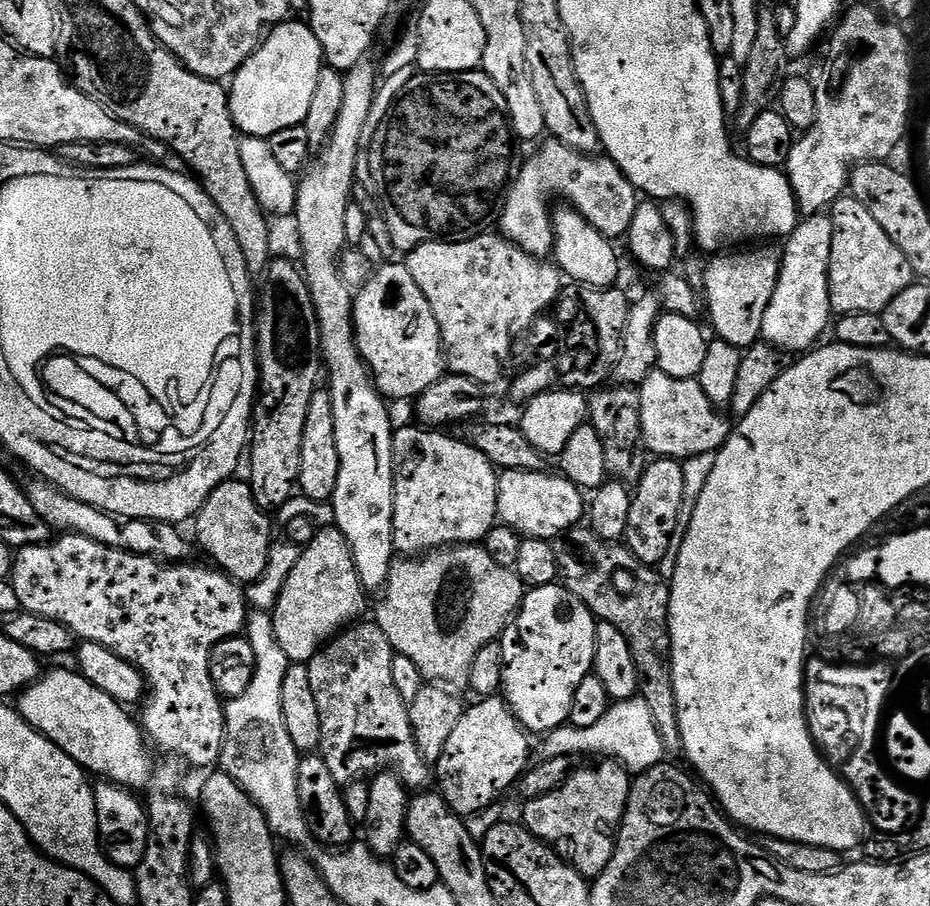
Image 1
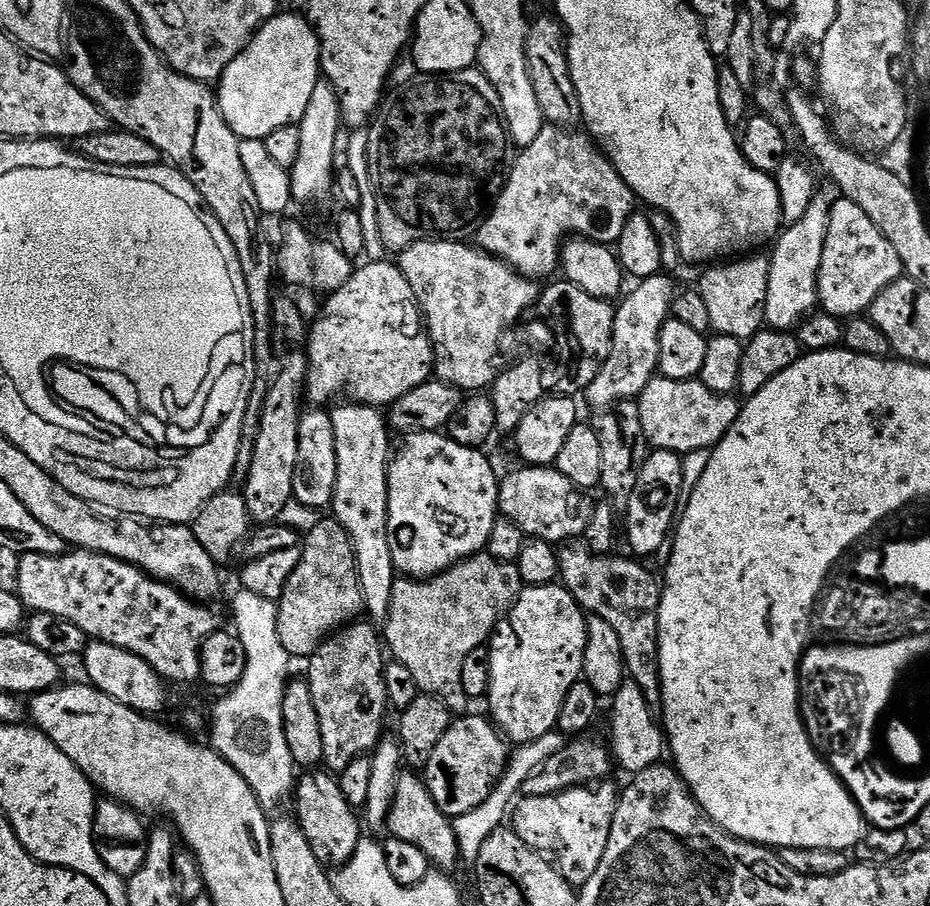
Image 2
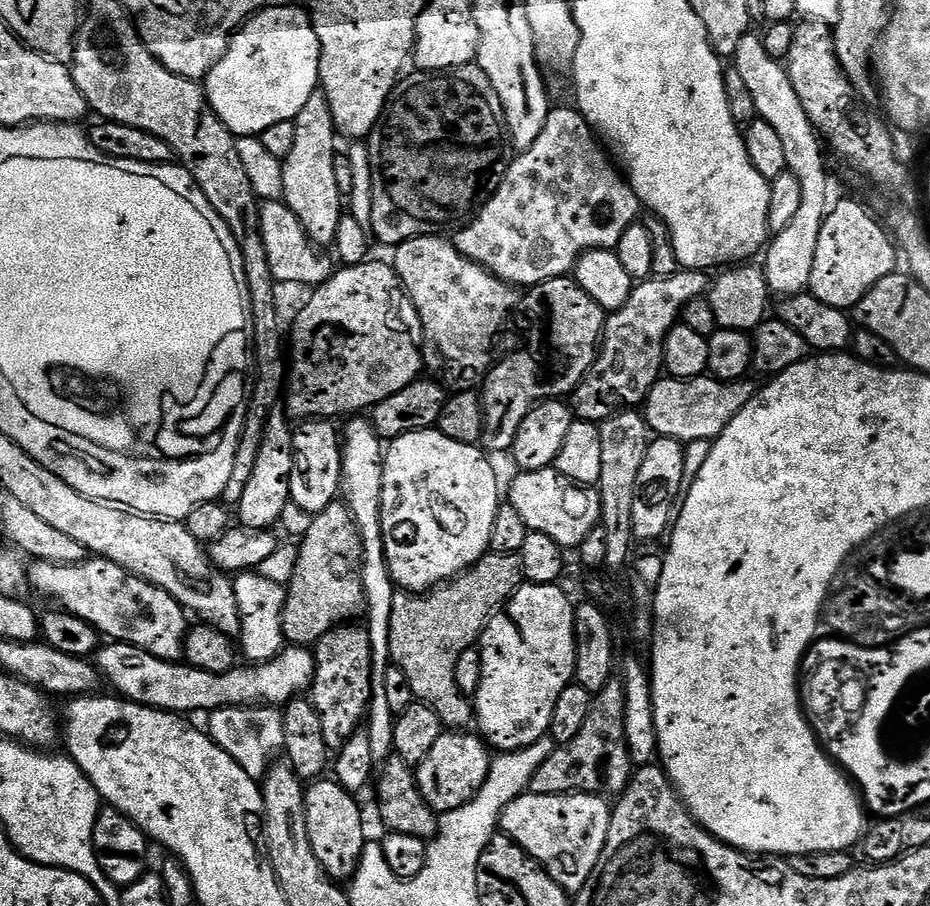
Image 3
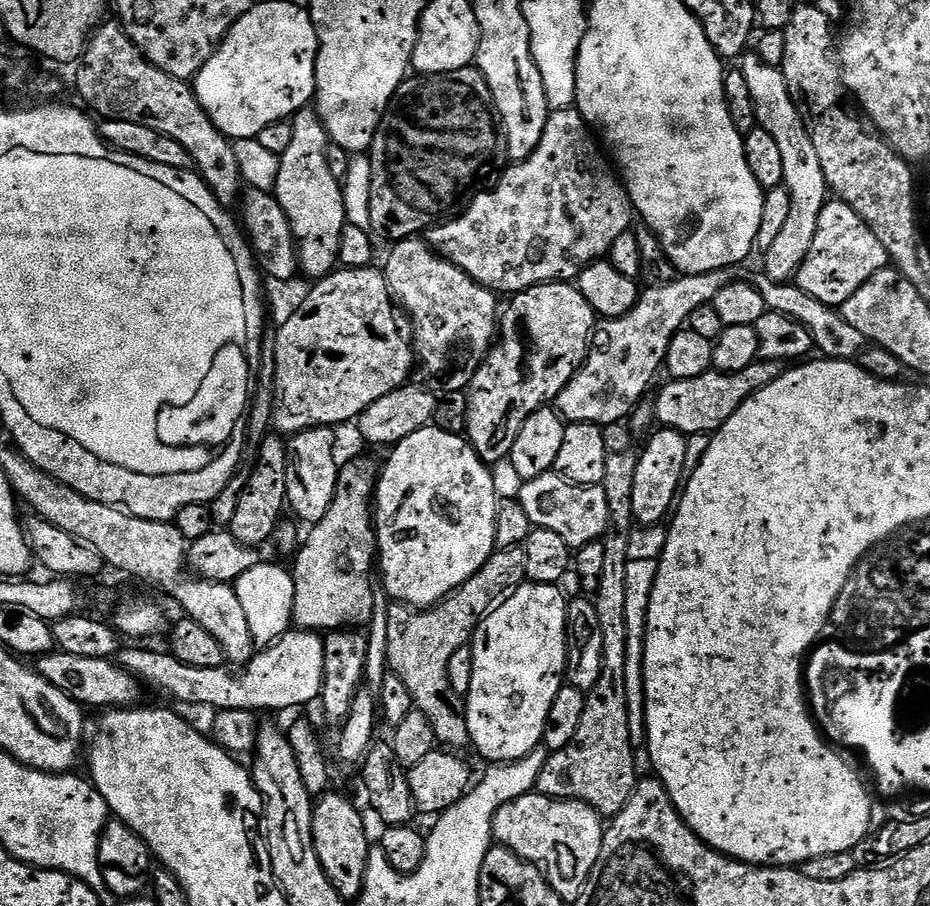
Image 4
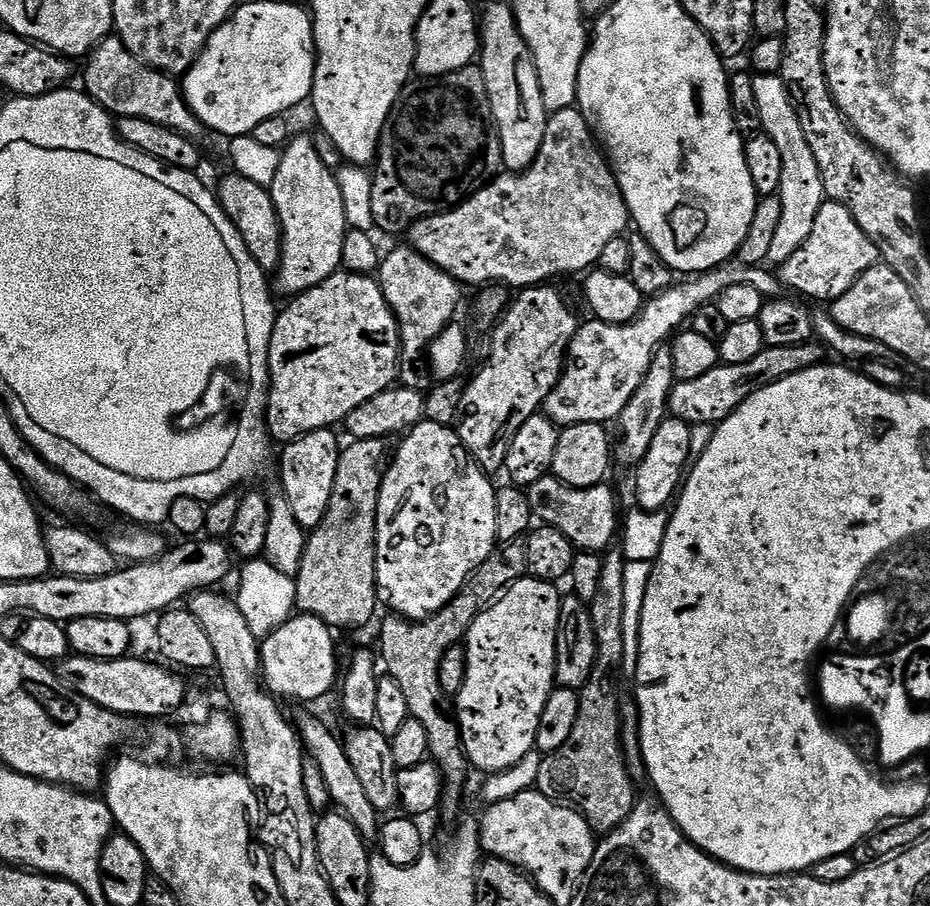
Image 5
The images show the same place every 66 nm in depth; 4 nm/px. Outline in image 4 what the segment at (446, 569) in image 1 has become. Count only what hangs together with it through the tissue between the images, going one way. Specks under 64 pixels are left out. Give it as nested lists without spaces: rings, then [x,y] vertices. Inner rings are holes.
[[[523,547],[502,548],[465,584],[458,586],[446,599],[431,608],[412,608],[409,604],[389,603],[386,618],[386,654],[391,672],[398,674],[410,689],[412,707],[426,714],[434,726],[437,745],[448,750],[464,750],[471,745],[466,726],[464,700],[450,686],[450,657],[460,648],[469,647],[476,627],[490,609],[496,608],[526,580],[526,554]]]

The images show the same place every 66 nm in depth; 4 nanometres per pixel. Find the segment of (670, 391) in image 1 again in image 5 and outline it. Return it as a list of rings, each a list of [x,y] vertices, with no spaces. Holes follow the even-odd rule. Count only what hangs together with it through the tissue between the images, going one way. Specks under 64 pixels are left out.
[[[809,342],[798,346],[765,346],[762,354],[758,354],[750,362],[738,362],[737,364],[717,364],[710,374],[702,374],[702,378],[693,380],[681,380],[673,383],[672,393],[668,396],[669,413],[677,420],[684,420],[688,424],[711,424],[713,426],[722,423],[750,394],[778,382],[782,378],[790,378],[802,370],[812,368],[816,364],[825,363],[826,352],[819,343]]]

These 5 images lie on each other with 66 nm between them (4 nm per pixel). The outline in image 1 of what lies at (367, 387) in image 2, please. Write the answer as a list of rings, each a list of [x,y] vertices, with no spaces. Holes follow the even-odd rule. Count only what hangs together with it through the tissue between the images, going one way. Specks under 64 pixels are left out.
[[[383,263],[361,288],[355,289],[352,329],[356,331],[360,359],[370,369],[376,391],[389,401],[415,401],[422,390],[430,390],[446,375],[438,318],[434,318],[434,310],[430,310],[430,302],[426,302],[426,294],[414,282],[407,263]]]

